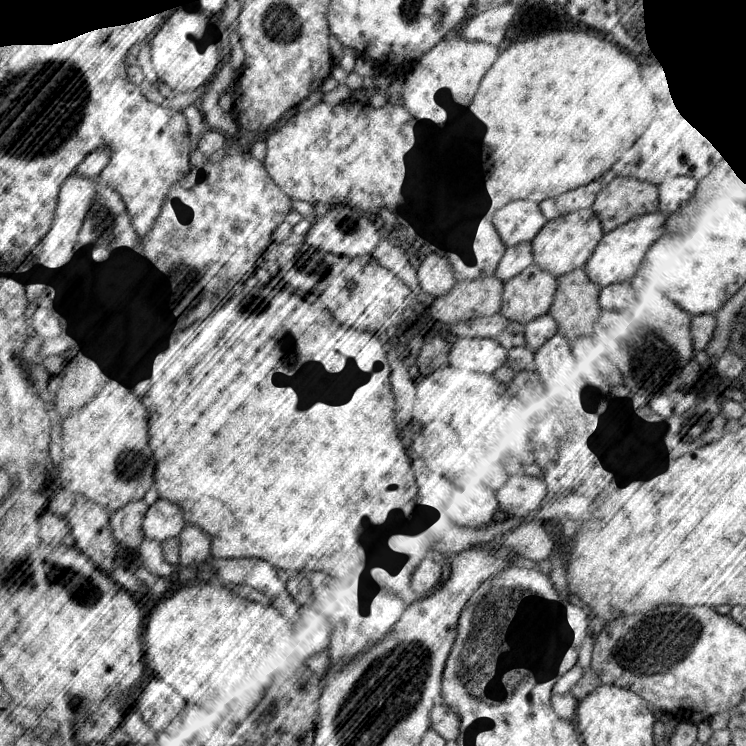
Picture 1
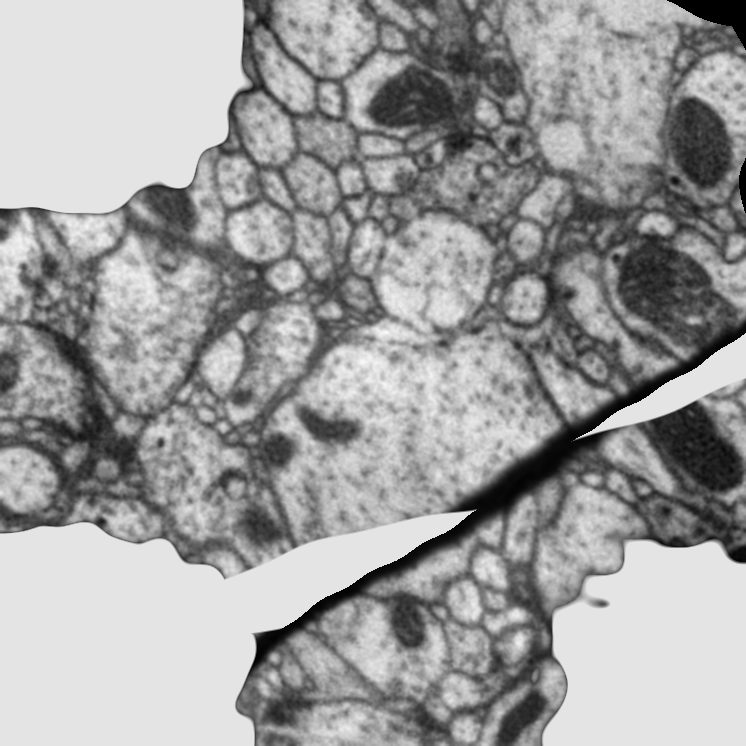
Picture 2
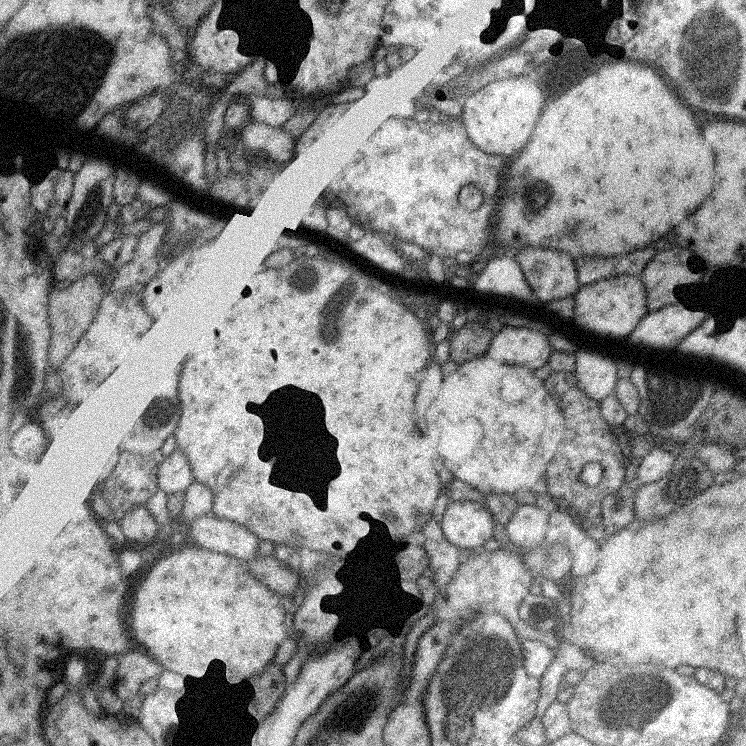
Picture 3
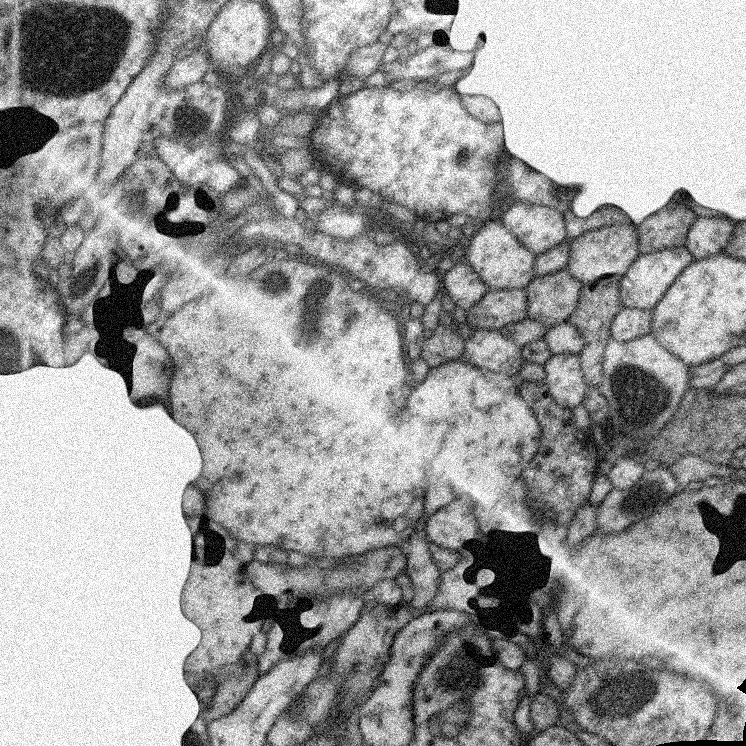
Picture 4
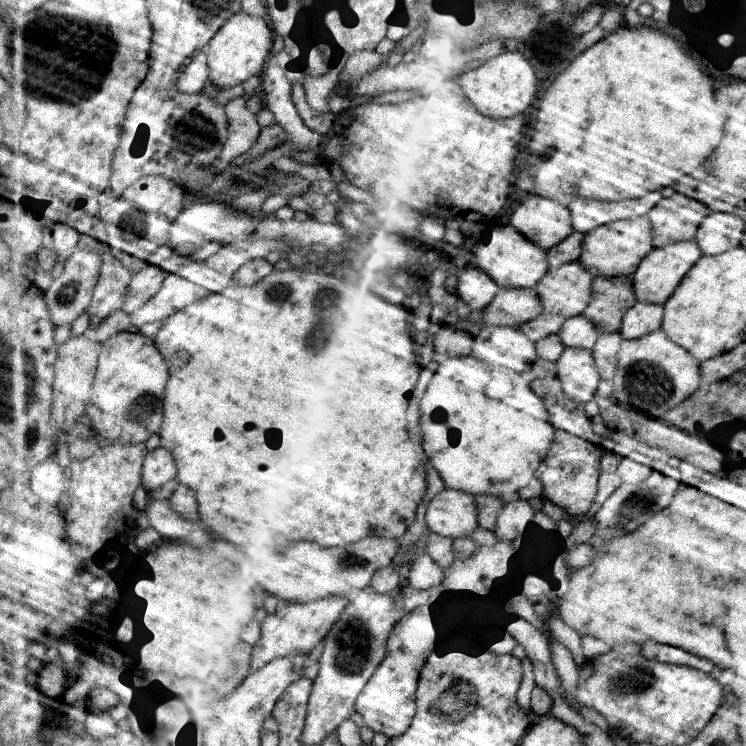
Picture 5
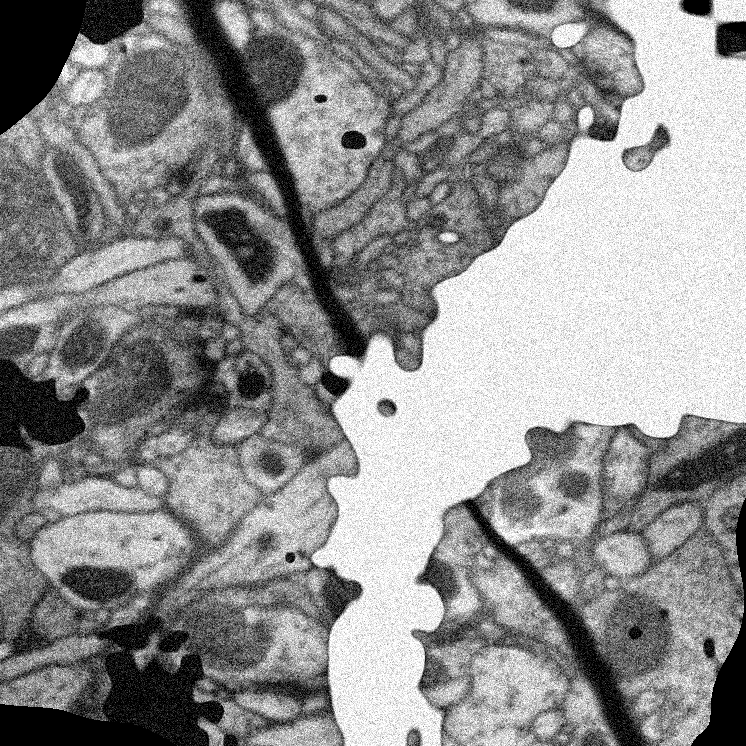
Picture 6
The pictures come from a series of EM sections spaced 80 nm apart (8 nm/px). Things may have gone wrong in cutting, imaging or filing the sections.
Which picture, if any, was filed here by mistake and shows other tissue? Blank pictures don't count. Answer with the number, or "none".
6

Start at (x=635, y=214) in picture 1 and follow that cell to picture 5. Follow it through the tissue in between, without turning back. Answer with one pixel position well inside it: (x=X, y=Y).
(x=677, y=218)

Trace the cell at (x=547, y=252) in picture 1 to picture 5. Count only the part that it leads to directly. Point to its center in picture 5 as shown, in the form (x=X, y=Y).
(x=617, y=250)

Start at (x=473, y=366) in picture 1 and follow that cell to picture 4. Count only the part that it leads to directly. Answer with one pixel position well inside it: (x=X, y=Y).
(x=490, y=350)

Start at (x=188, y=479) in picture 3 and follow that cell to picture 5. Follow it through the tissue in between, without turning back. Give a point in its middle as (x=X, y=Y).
(x=160, y=467)

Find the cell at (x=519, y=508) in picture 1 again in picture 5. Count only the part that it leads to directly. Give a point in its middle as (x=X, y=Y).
(x=516, y=518)

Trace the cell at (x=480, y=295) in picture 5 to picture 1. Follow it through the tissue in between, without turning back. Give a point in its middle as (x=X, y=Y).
(x=436, y=274)

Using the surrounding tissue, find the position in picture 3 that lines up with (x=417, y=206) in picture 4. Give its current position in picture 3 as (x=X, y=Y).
(x=428, y=241)

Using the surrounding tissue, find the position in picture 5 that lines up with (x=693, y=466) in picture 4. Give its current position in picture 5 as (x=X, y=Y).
(x=702, y=463)

